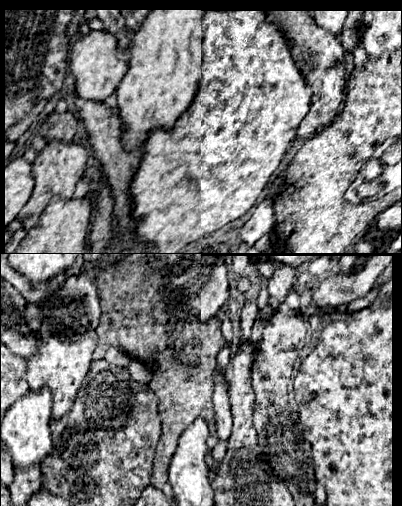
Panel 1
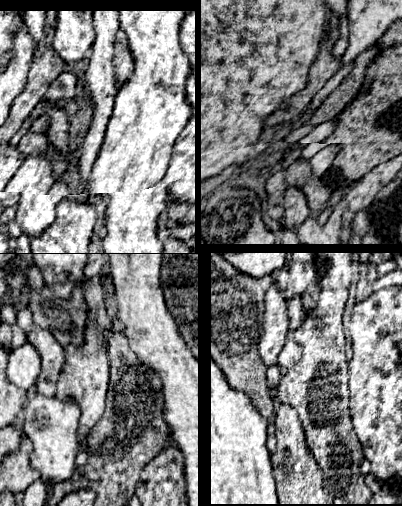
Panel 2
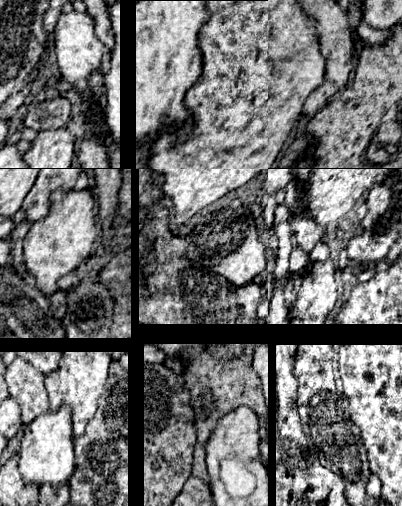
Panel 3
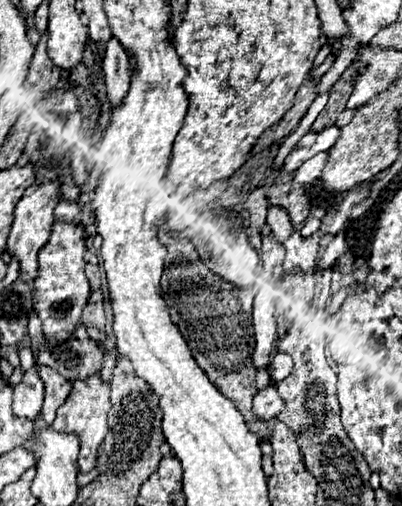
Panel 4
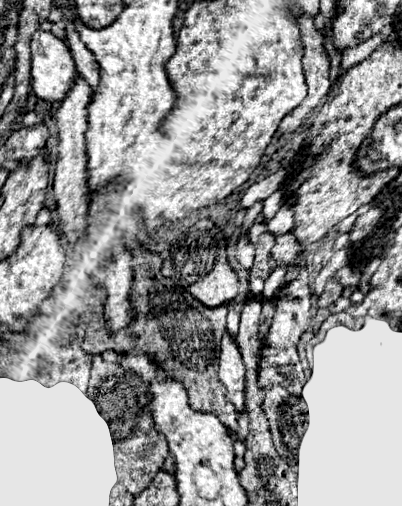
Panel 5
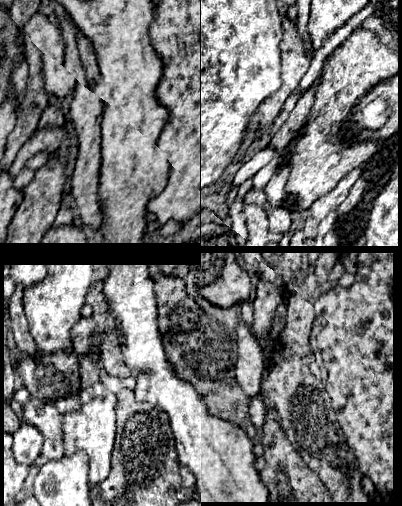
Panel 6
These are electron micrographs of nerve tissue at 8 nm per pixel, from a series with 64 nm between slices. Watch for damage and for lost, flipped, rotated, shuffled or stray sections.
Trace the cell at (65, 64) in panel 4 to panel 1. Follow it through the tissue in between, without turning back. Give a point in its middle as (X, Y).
(94, 62)

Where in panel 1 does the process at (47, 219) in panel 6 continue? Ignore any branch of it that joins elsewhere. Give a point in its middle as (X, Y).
(58, 168)

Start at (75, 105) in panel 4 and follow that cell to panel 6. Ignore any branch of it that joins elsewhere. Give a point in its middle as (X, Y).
(54, 117)

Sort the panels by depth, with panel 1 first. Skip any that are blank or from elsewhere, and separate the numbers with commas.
1, 3, 5, 6, 2, 4

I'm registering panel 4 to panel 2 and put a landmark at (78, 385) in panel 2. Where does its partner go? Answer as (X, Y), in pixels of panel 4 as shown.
(79, 410)

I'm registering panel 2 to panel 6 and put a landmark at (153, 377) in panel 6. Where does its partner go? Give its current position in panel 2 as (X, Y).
(149, 331)

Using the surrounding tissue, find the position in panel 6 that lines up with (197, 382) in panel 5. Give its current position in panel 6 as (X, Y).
(213, 388)

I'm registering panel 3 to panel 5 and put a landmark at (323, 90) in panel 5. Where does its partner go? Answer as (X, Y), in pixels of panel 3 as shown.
(341, 79)

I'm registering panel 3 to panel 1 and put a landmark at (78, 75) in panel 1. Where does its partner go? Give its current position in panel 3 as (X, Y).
(66, 58)

